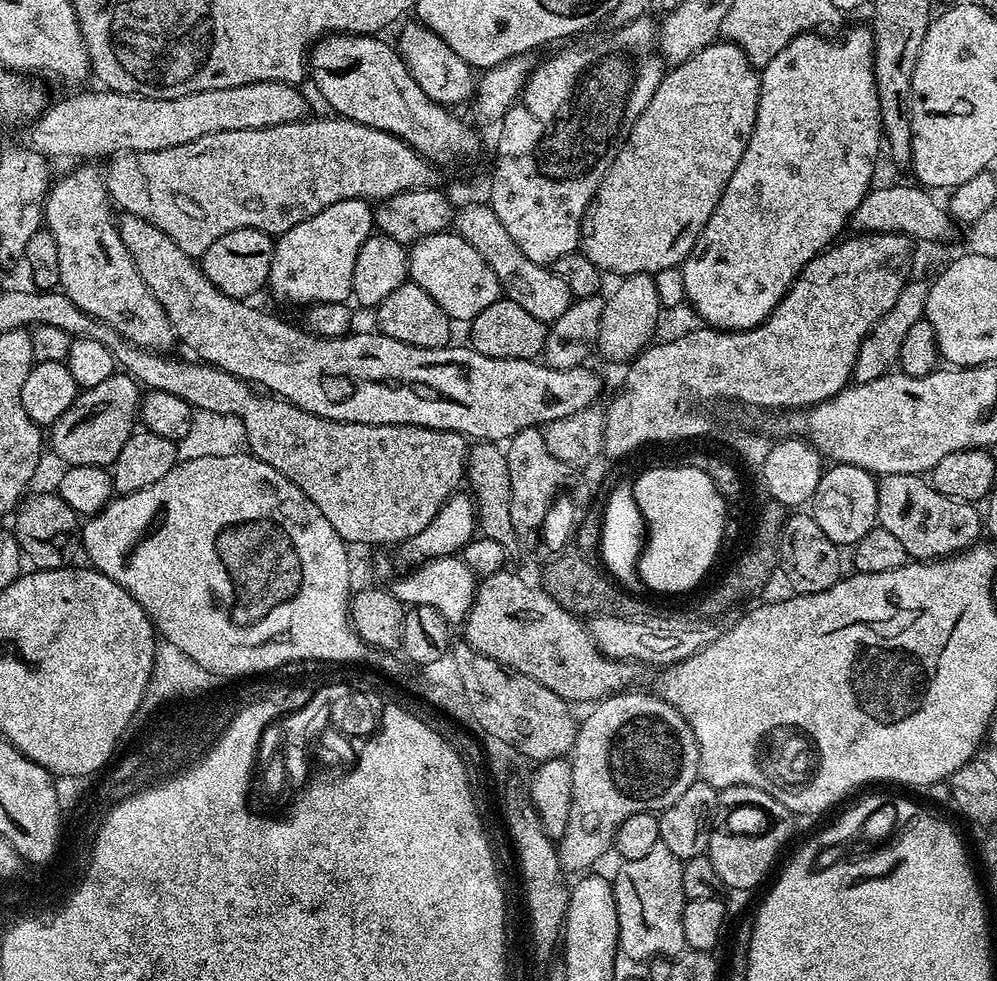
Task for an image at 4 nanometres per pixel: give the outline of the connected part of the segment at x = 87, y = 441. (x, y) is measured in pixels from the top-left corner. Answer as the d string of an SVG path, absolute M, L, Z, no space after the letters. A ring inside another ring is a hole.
M114 374L98 386L85 388L64 413L50 425L52 448L68 466L111 466L122 446L138 428L142 388L127 374Z

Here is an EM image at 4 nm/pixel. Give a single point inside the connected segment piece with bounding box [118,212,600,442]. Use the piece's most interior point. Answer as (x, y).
(365, 377)

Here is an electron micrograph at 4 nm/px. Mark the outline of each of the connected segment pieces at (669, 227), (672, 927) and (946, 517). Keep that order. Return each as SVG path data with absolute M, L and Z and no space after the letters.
M727 42L710 43L702 50L695 52L689 60L684 60L681 64L669 67L665 71L660 80L660 85L654 90L654 98L650 98L646 110L642 110L642 114L638 114L632 132L618 150L610 170L598 186L596 196L588 203L584 220L580 223L580 248L584 256L590 258L590 262L594 262L594 266L600 268L601 273L613 272L616 278L623 278L639 272L655 274L666 270L668 267L679 268L683 265L685 258L692 253L692 248L698 242L710 214L714 214L714 210L738 166L738 162L742 162L742 154L746 150L748 139L754 130L759 97L760 72L752 67L752 63L748 61L744 52L741 52L736 45Z
M662 843L656 844L643 858L623 861L612 880L614 902L618 910L619 951L632 960L651 962L657 958L676 958L685 951L682 914L684 913L684 891L682 890L682 862Z
M890 474L879 477L876 493L879 527L890 530L890 534L906 546L913 561L943 560L946 556L955 556L971 548L981 539L981 509L976 509L979 507L975 503L942 494L923 475Z

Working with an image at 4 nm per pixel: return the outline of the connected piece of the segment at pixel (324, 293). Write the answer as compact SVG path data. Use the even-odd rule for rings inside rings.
M343 200L326 206L324 212L298 222L281 236L275 237L276 249L270 262L267 287L280 300L311 306L322 302L345 302L352 294L354 261L362 242L373 235L374 208L366 200Z

